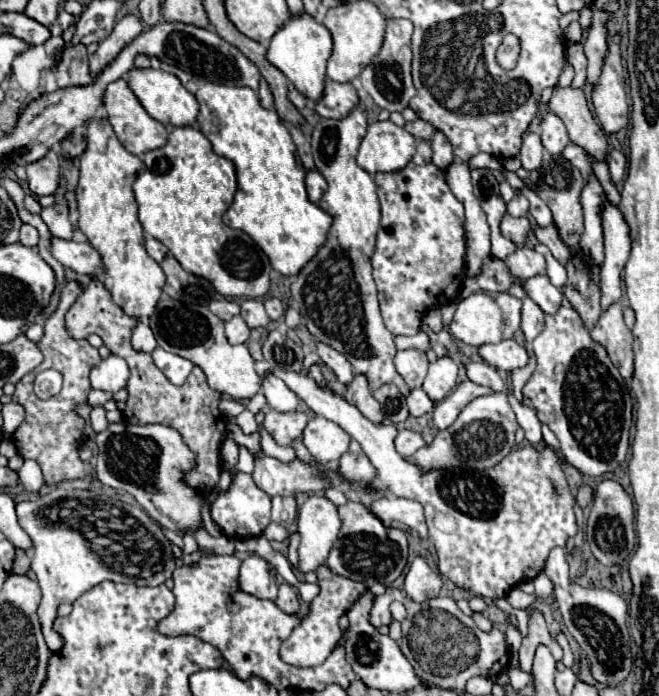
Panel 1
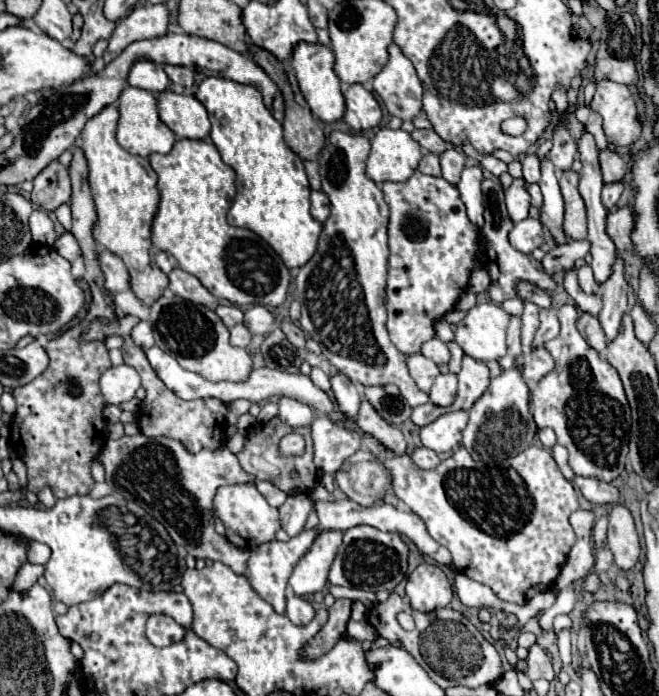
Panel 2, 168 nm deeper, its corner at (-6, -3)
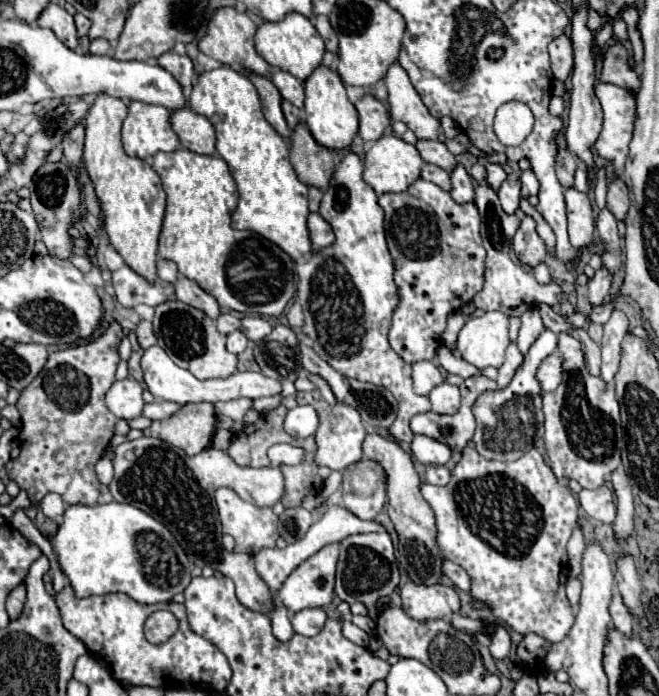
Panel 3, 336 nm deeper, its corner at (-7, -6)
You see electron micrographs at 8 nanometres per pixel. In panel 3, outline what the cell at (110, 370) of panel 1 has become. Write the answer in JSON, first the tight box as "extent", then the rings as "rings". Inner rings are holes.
{"extent":[106,378,142,420],"rings":[[[134,378],[116,380],[106,392],[106,406],[116,418],[132,420],[142,414],[142,386]]]}

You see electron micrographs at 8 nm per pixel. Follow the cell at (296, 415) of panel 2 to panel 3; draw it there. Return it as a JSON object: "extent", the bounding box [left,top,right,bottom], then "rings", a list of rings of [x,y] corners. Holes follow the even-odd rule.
{"extent":[284,406,318,438],"rings":[[[296,406],[288,410],[284,420],[284,430],[294,438],[312,436],[318,428],[318,416],[312,406]]]}

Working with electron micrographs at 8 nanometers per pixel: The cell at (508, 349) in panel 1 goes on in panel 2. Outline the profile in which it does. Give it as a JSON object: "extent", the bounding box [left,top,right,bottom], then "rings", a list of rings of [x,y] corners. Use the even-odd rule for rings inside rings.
{"extent":[517,347,553,381],"rings":[[[537,347],[531,353],[519,355],[517,363],[523,365],[523,375],[527,381],[539,381],[543,379],[549,371],[553,371],[553,357],[545,347]]]}

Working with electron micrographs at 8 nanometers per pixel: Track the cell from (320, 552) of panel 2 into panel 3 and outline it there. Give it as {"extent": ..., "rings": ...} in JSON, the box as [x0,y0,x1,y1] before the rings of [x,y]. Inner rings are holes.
{"extent":[276,544,338,610],"rings":[[[328,544],[304,560],[278,590],[276,600],[288,610],[322,608],[334,596],[334,572],[338,562],[338,544]]]}

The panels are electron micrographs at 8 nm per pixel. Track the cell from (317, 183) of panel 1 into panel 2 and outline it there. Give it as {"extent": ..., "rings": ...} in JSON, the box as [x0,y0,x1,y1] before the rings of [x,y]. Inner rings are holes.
{"extent":[311,191,329,223],"rings":[[[323,191],[311,193],[311,217],[319,223],[325,223],[329,217],[329,199]]]}

